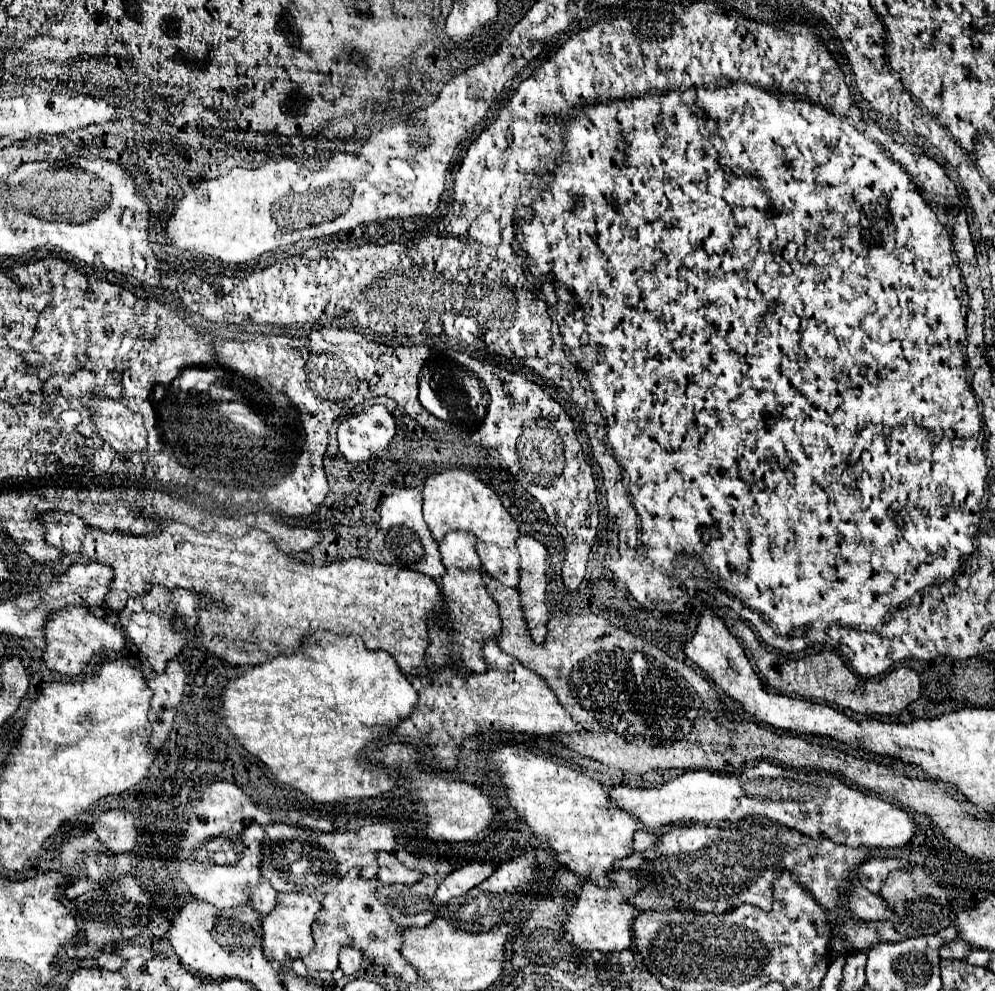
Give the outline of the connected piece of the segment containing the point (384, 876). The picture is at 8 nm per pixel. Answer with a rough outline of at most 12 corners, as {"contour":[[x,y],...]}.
{"contour":[[379,852],[383,884],[415,884],[423,874],[407,868],[395,854]]}

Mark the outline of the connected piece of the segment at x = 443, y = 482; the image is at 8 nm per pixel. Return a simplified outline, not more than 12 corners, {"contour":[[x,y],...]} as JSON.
{"contour":[[459,468],[427,478],[423,518],[439,542],[477,536],[489,576],[519,584],[519,528]]}

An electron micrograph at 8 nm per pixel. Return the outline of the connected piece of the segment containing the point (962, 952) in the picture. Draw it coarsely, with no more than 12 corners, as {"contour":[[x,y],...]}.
{"contour":[[963,940],[947,942],[939,956],[965,960],[971,946]]}

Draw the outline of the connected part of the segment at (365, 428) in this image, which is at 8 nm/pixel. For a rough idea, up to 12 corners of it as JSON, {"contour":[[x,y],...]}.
{"contour":[[383,404],[349,414],[337,428],[353,464],[383,452],[395,420]]}

